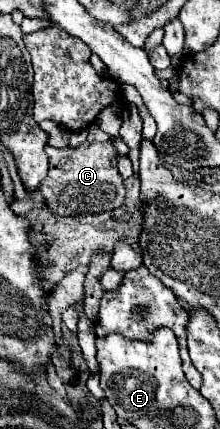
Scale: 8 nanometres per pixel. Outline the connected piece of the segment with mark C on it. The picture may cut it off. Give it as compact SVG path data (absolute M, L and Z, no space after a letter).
M110 141L92 145L82 143L76 149L56 149L46 145L46 153L50 159L50 169L46 179L40 183L40 193L56 215L86 215L122 207L124 183L116 167L116 149Z

